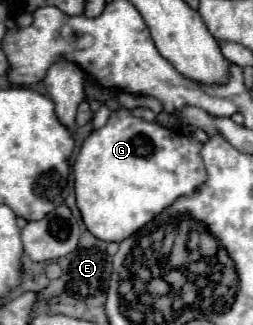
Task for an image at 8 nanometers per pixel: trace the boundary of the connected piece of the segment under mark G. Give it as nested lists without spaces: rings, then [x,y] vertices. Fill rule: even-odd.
[[[118,108],[112,112],[108,122],[92,130],[84,140],[76,162],[74,162],[74,188],[76,204],[82,214],[86,228],[104,242],[122,242],[126,236],[134,234],[150,220],[154,220],[162,210],[166,210],[180,196],[196,194],[206,180],[206,168],[200,158],[202,142],[184,134],[180,130],[164,128],[158,122],[146,122],[138,116],[132,116],[128,108]]]

